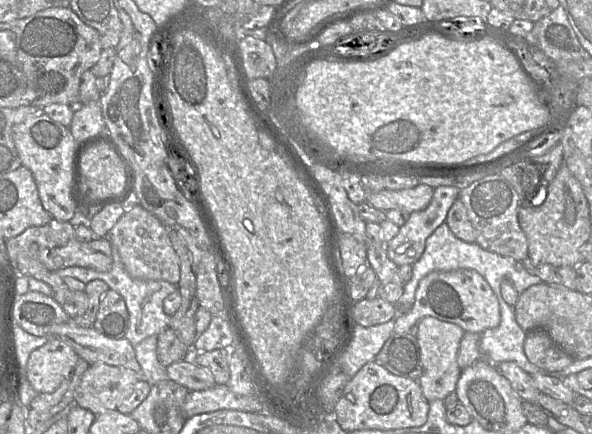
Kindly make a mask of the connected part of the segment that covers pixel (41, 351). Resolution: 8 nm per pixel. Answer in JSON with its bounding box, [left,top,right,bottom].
[27,337,79,394]

